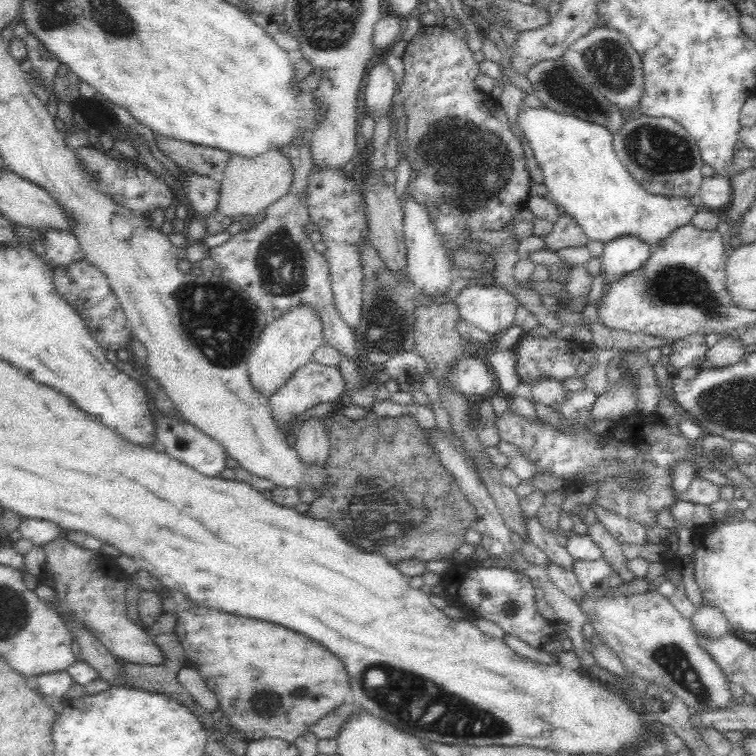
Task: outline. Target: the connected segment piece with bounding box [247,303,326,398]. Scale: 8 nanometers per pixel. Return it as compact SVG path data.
M300 303L279 317L269 318L259 336L258 344L247 361L248 375L253 388L269 398L294 376L298 368L306 366L312 360L312 354L318 346L325 343L322 319L312 305Z

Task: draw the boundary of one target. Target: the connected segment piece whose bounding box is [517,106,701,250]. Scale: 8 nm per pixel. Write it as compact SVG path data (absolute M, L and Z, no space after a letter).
M520 106L517 124L528 139L536 161L544 173L543 183L549 190L549 200L561 212L565 211L568 216L571 216L571 219L591 241L598 240L598 242L608 243L620 236L635 236L653 250L676 228L690 224L692 216L701 209L701 207L690 203L689 198L669 197L648 192L626 171L626 167L613 149L612 133L600 124L572 115L563 115L544 106L535 108Z

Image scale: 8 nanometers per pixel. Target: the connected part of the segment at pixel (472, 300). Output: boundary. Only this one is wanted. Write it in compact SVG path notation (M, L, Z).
M465 286L452 300L461 320L480 328L489 335L505 332L514 324L518 300L500 286Z

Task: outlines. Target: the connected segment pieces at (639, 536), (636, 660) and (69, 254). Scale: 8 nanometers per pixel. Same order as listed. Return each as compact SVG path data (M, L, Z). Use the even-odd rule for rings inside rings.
M592 504L588 505L593 509L598 517L600 523L602 523L608 532L621 544L640 544L644 546L646 541L646 529L640 524L624 518L618 514L610 513L606 509Z
M657 590L600 598L585 594L577 604L592 623L594 634L618 655L624 668L630 669L648 684L654 682L668 687L691 712L723 709L738 701L730 693L729 682L722 669L699 647L691 619L683 617L669 598Z
M50 228L41 234L47 250L42 257L51 269L66 266L74 260L84 259L84 253L80 248L78 239L73 234L69 234L68 231Z

